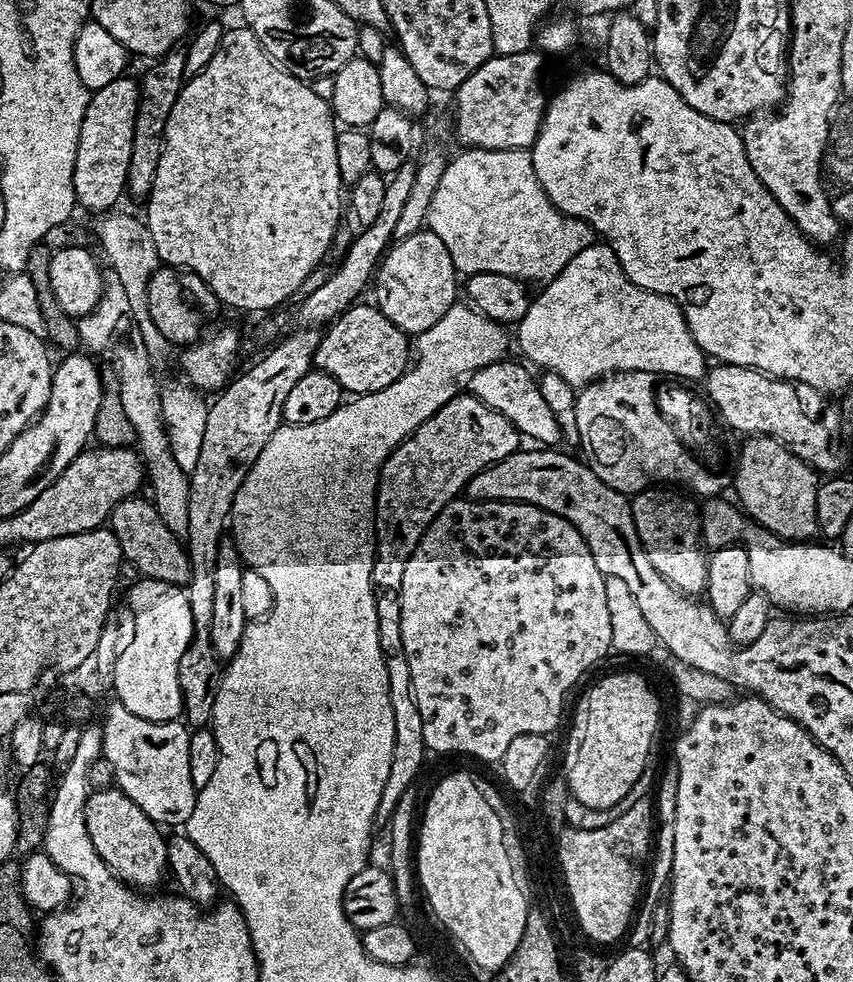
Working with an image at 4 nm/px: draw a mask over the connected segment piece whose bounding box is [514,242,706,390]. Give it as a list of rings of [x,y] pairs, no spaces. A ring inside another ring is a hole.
[[[595,242],[582,250],[539,290],[541,292],[537,296],[535,293],[520,323],[515,325],[515,343],[516,340],[520,343],[520,352],[529,365],[537,364],[544,372],[553,372],[566,378],[573,388],[579,390],[599,380],[601,376],[614,372],[656,372],[662,378],[677,376],[680,382],[696,380],[699,376],[701,379],[705,375],[704,351],[698,342],[694,342],[686,318],[676,301],[670,296],[651,292],[630,282],[618,262],[616,252],[608,243]]]

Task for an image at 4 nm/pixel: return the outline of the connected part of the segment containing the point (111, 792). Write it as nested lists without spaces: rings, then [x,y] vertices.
[[[109,786],[89,795],[84,804],[84,825],[94,842],[94,850],[106,862],[106,866],[116,873],[118,880],[136,890],[152,890],[168,867],[168,845],[165,833],[154,821],[123,792],[115,786]]]

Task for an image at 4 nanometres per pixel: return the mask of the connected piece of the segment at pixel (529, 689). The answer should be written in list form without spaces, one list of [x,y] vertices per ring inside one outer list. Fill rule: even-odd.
[[[451,500],[434,522],[422,534],[406,570],[402,573],[400,591],[402,610],[402,646],[406,650],[406,663],[410,665],[412,693],[422,713],[422,735],[426,738],[429,753],[461,752],[476,760],[498,762],[506,754],[506,746],[518,734],[552,734],[560,724],[564,712],[564,699],[568,691],[583,678],[612,647],[610,613],[606,604],[606,582],[594,562],[594,554],[586,546],[582,534],[558,514],[535,508],[533,504],[519,504],[509,500]]]

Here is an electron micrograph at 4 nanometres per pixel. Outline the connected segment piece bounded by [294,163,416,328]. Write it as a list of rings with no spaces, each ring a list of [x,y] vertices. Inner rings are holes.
[[[411,163],[404,164],[387,181],[382,198],[382,206],[378,210],[378,218],[367,225],[360,233],[357,231],[352,237],[352,243],[343,253],[344,261],[333,267],[331,274],[326,278],[314,294],[310,294],[300,304],[295,305],[296,324],[301,328],[320,328],[327,326],[341,316],[347,308],[352,307],[361,299],[364,287],[369,287],[374,273],[390,245],[394,240],[394,226],[398,226],[398,218],[402,214],[402,206],[406,206],[406,198],[410,198],[410,188],[416,181],[416,170]]]

